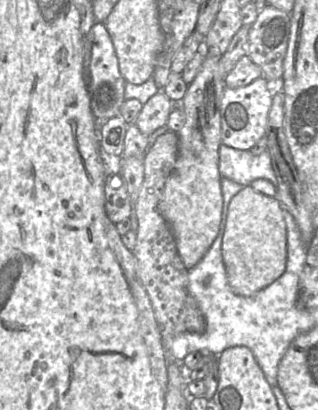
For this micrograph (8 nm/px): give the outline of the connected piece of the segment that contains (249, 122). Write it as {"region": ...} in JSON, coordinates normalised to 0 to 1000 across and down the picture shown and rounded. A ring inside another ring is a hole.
{"region":[[[830,190],[805,193],[770,212],[711,215],[695,246],[698,351],[783,368],[827,332],[840,329],[855,244],[858,220]]]}

